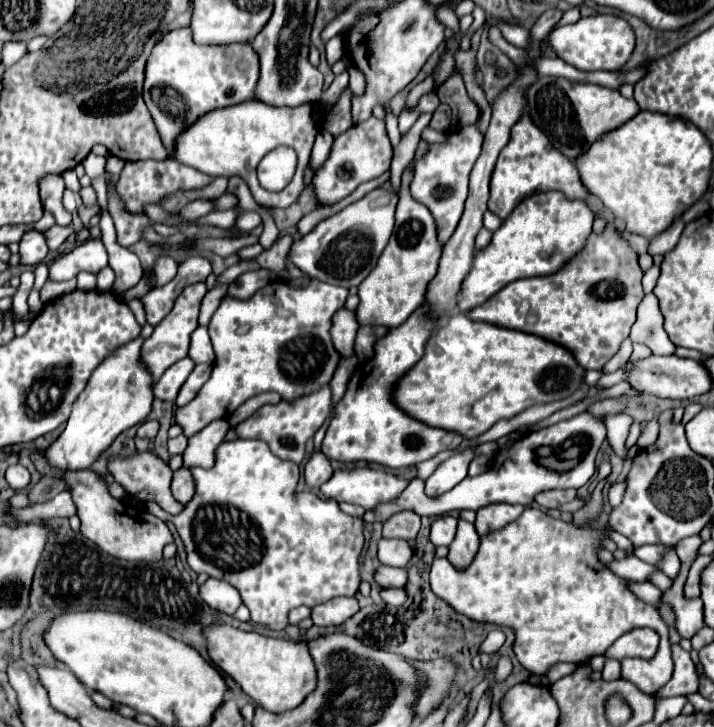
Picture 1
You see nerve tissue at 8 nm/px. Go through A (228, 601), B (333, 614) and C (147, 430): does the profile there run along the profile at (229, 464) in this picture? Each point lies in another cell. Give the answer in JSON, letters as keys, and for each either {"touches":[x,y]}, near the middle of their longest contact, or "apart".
{"A":{"touches":[231,585]},"B":{"touches":[334,597]},"C":"apart"}

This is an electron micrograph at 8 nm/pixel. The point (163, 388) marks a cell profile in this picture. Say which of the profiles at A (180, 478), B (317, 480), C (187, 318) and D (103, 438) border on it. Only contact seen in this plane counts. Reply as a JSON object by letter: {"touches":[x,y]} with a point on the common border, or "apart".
{"A":"apart","B":"apart","C":{"touches":[169,367]},"D":{"touches":[152,389]}}

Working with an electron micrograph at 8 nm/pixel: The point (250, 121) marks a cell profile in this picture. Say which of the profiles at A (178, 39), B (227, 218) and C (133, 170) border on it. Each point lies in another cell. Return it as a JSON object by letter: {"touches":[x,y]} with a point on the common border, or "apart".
{"A":{"touches":[204,113]},"B":"apart","C":{"touches":[192,167]}}

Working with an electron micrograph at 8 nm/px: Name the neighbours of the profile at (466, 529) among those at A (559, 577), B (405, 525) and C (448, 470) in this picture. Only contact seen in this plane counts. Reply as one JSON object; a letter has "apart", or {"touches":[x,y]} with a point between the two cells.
{"A":{"touches":[469,562]},"B":"apart","C":"apart"}

